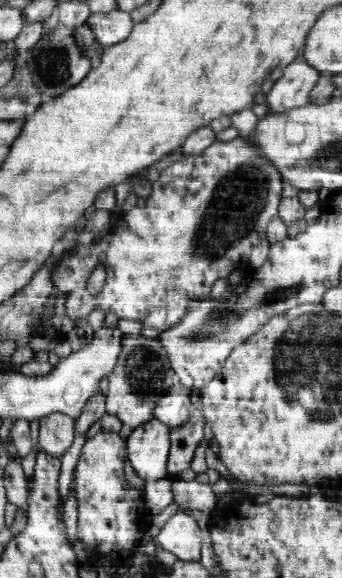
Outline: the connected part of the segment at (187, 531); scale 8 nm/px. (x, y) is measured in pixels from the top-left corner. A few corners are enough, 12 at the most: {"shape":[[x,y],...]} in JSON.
{"shape":[[179,510],[158,540],[183,560],[201,558],[201,529]]}

